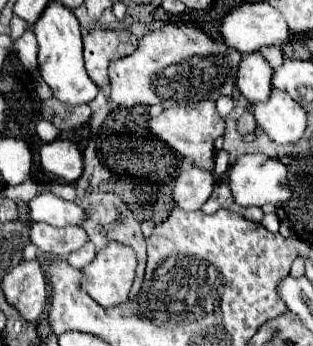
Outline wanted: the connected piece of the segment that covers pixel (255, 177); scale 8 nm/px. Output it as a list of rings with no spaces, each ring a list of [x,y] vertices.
[[[242,155],[234,161],[234,165],[228,171],[228,185],[232,189],[234,201],[238,205],[256,205],[262,207],[266,203],[280,205],[292,197],[288,179],[286,179],[286,165],[278,159],[266,157],[266,155]]]

